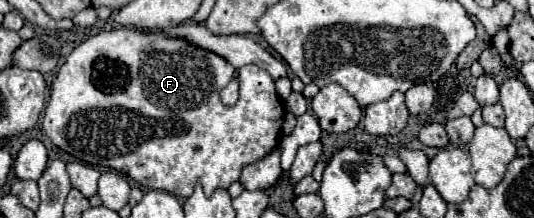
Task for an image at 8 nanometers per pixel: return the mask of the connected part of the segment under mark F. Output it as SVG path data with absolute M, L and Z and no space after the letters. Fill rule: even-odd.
M119 28L119 30L111 30L111 32L99 32L91 38L87 38L85 42L81 42L65 60L65 64L61 66L61 70L57 72L57 78L51 84L51 98L49 104L45 108L45 116L43 116L43 130L49 136L49 140L61 148L63 152L71 154L73 158L89 164L89 166L105 166L105 168L113 168L121 174L127 174L129 178L133 178L137 184L149 188L149 190L163 190L169 192L177 198L189 198L193 194L195 184L203 186L203 192L207 196L213 194L213 190L223 188L227 190L235 180L239 180L241 170L261 158L265 158L281 140L281 126L283 126L283 116L285 116L285 108L281 98L275 92L275 80L271 78L271 74L255 64L247 64L239 70L239 102L235 106L223 106L219 100L219 92L231 82L233 78L233 68L231 64L227 64L227 60L219 60L219 56L215 56L213 52L203 52L201 48L191 48L191 44L187 44L185 40L171 40L165 38L163 34L141 34L135 28Z

